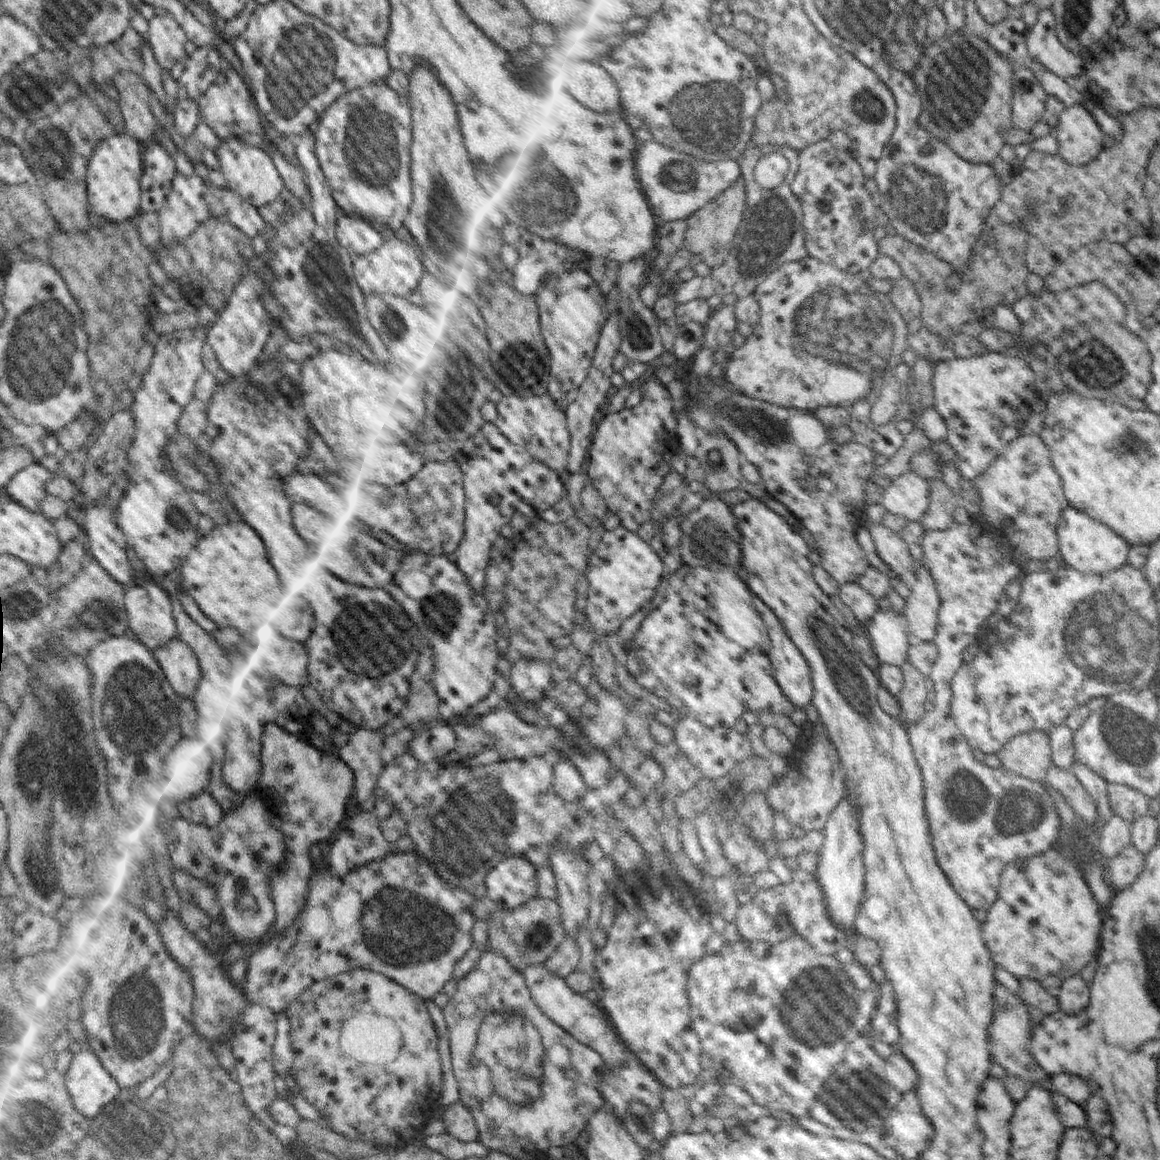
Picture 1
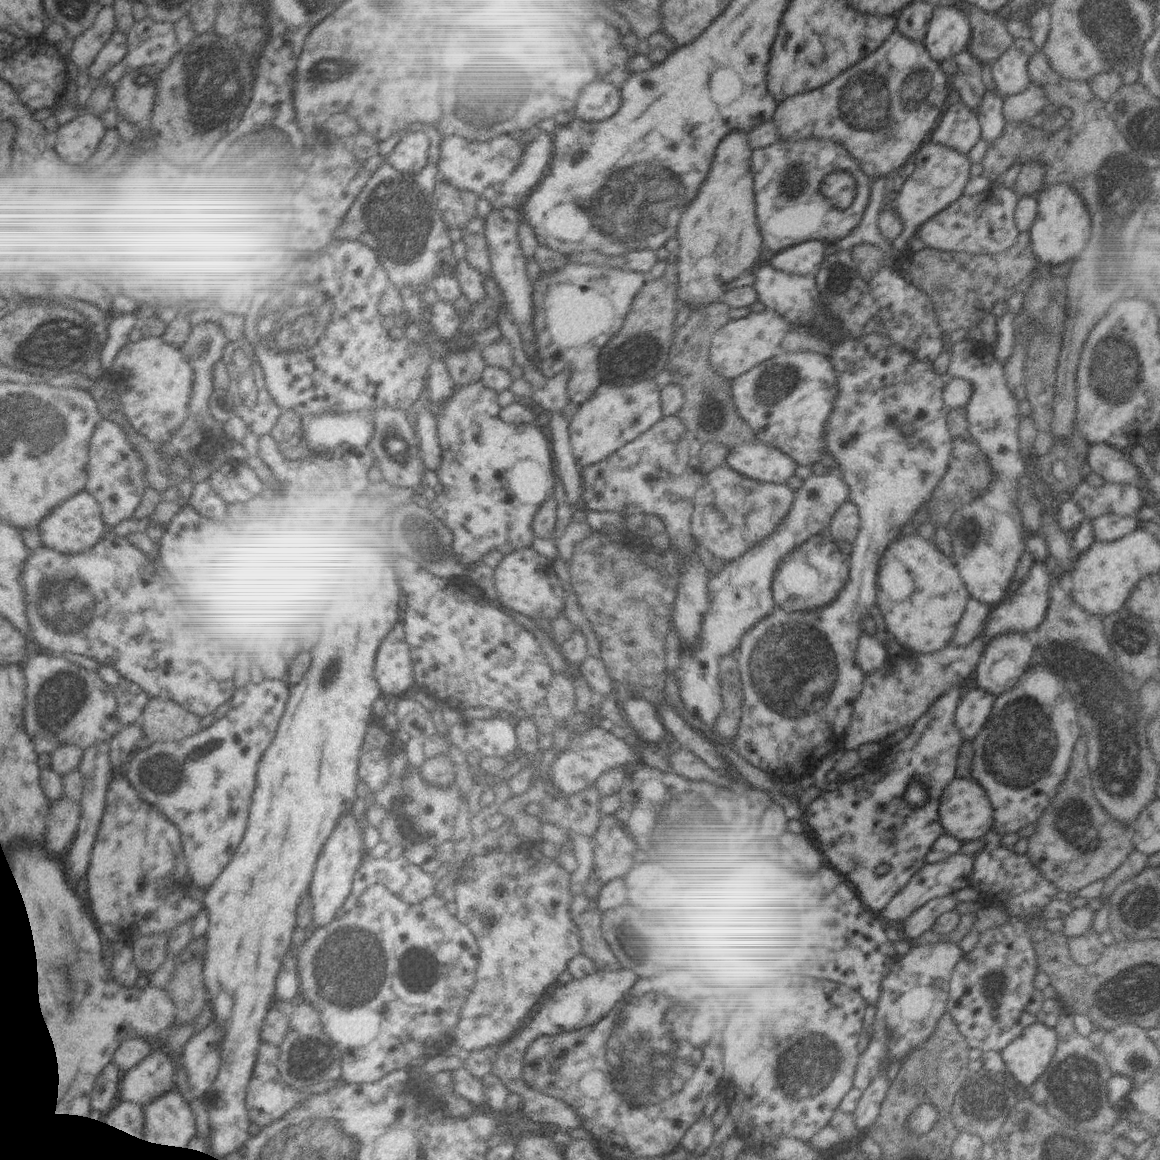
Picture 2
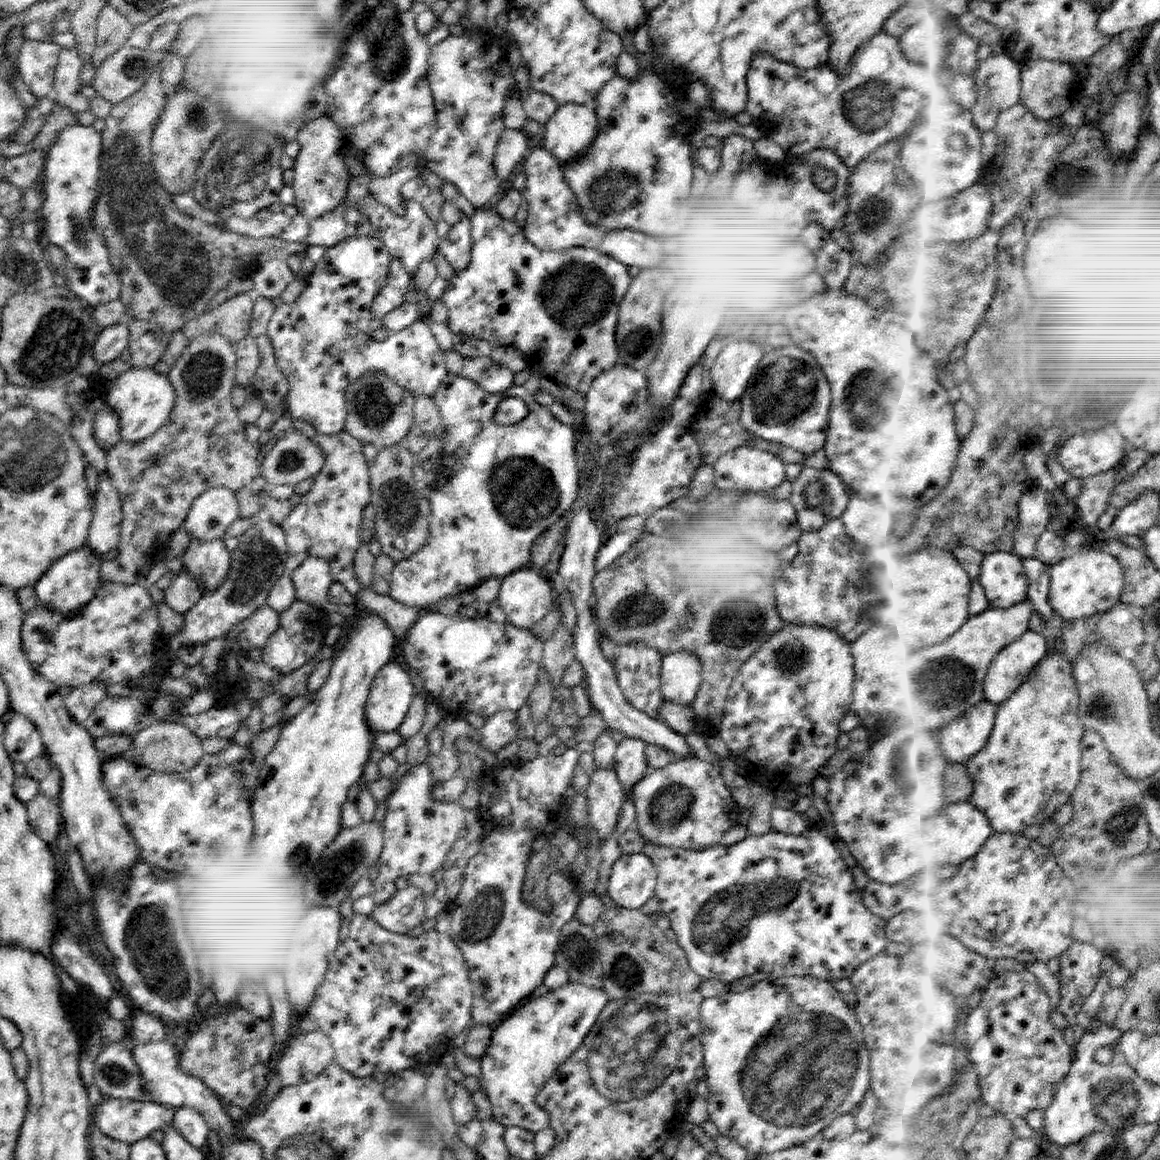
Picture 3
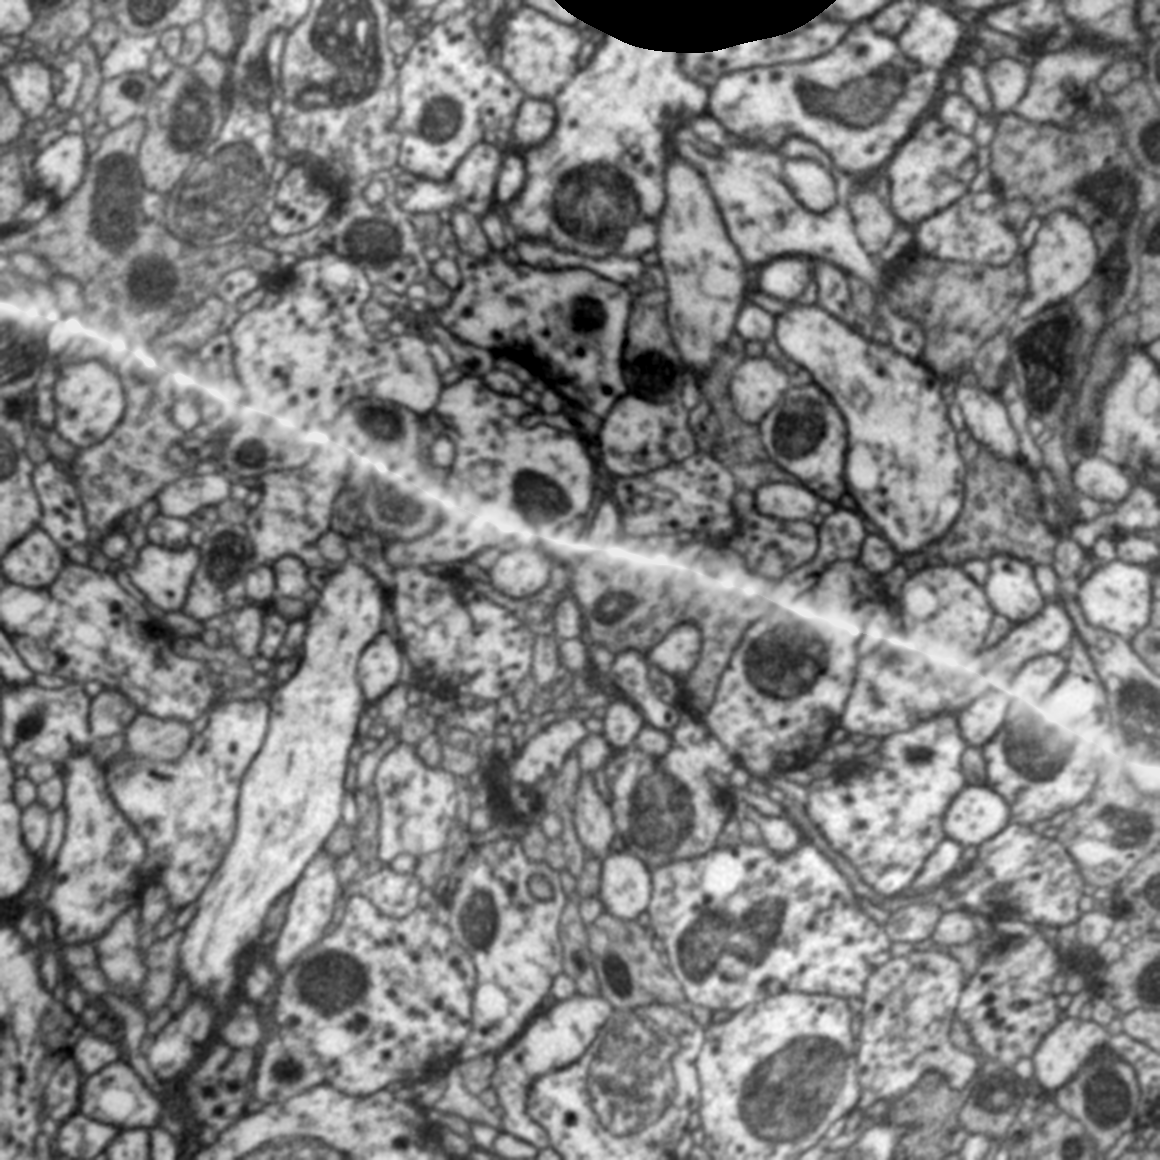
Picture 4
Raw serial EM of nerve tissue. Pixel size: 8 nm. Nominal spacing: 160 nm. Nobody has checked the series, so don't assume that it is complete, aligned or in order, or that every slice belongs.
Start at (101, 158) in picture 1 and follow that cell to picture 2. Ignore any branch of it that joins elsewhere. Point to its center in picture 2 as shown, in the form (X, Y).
(1062, 226)

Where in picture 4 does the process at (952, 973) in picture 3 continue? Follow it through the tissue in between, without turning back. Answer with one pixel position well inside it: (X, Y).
(953, 929)

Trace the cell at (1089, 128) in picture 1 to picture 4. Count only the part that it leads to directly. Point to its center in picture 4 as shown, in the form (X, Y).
(61, 166)

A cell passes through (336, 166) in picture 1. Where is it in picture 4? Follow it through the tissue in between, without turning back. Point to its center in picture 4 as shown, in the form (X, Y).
(759, 214)

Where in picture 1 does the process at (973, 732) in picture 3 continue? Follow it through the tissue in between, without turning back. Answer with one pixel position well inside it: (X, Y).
(178, 663)

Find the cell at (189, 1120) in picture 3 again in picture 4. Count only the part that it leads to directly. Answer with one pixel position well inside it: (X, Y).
(164, 1152)

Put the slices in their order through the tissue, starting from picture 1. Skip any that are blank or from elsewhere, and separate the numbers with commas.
1, 2, 4, 3

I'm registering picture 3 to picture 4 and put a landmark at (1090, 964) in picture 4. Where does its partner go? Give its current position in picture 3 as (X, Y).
(1088, 995)

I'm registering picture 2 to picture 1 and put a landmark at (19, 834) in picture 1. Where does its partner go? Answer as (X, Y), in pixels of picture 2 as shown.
(1122, 840)

